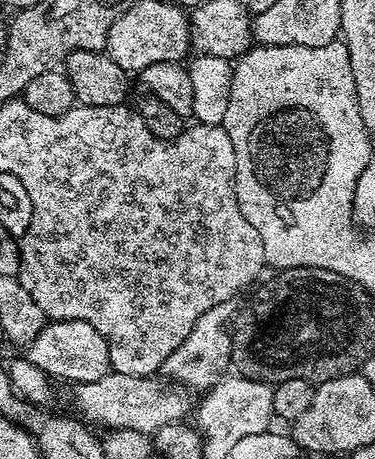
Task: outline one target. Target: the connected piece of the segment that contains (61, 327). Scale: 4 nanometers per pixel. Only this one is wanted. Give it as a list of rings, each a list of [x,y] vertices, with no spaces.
[[[81,320],[46,323],[37,337],[28,343],[25,357],[49,378],[67,380],[69,384],[99,382],[111,370],[108,342],[91,324]]]

